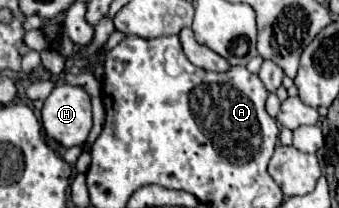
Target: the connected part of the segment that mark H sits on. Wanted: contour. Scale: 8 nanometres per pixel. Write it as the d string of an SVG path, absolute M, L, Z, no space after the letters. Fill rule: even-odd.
M57 84L41 110L45 134L65 148L79 146L87 140L93 118L89 94L71 84Z

